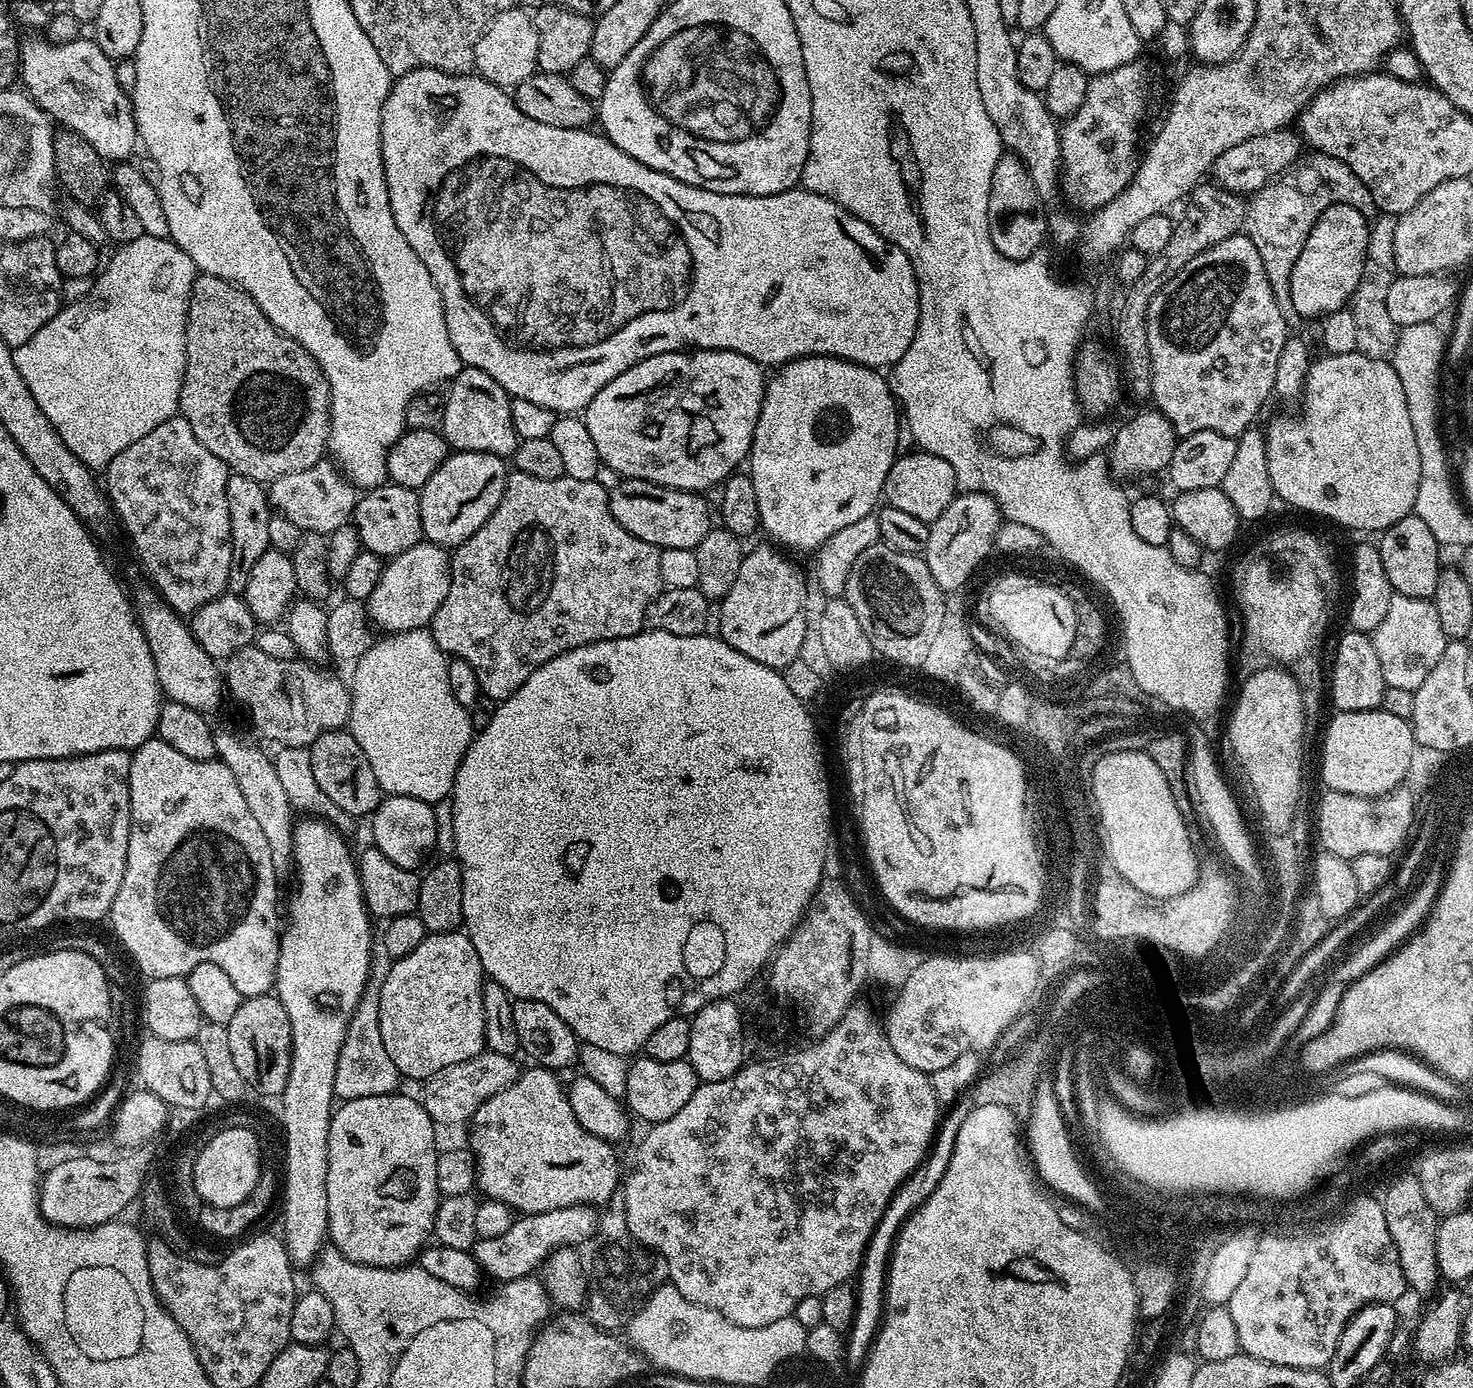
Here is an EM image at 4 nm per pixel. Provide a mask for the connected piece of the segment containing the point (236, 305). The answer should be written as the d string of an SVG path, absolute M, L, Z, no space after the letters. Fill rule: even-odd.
M197 275L190 302L188 303L188 321L186 322L186 366L184 367L184 381L180 387L179 415L183 416L186 422L190 422L190 430L194 430L198 442L210 450L237 476L254 478L261 482L271 482L282 478L282 474L294 474L298 470L306 470L321 463L325 459L330 435L330 390L318 362L305 350L294 338L290 338L285 332L279 332L272 325L270 318L236 284L231 284L229 280L223 280L217 276Z

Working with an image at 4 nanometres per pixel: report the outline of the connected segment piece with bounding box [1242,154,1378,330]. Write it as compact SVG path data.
M1323 154L1308 155L1265 188L1251 193L1244 209L1242 229L1262 257L1262 270L1266 270L1266 282L1270 282L1270 290L1274 290L1274 302L1278 302L1278 310L1282 310L1282 318L1292 330L1302 324L1302 318L1298 310L1294 310L1294 298L1290 298L1290 274L1294 274L1294 262L1298 262L1298 254L1302 254L1302 246L1306 246L1314 222L1335 204L1354 206L1354 210L1369 218L1378 212L1370 190L1366 190L1362 178L1358 178L1346 162Z

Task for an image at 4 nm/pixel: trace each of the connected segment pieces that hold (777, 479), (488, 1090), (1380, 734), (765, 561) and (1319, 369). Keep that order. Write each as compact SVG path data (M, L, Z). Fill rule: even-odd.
M799 356L796 360L789 360L788 363L779 365L773 372L776 373L773 376L771 373L770 379L764 386L764 401L758 414L758 426L754 430L752 450L748 453L746 468L754 482L754 494L758 498L760 528L768 531L777 545L785 549L797 548L800 552L812 554L830 537L838 534L842 526L851 526L854 522L858 522L858 518L873 515L874 509L881 503L886 474L890 474L890 466L898 455L896 443L900 440L900 428L902 432L902 416L898 411L898 401L892 394L891 383L885 377L883 380L880 377L883 375L875 368L867 368L837 356Z
M480 1052L466 1062L458 1062L449 1068L443 1068L423 1081L424 1096L422 1103L426 1114L430 1114L432 1123L437 1126L443 1124L460 1124L471 1121L472 1115L494 1094L498 1094L516 1079L518 1075L517 1061L506 1054Z
M1383 710L1336 712L1333 717L1322 732L1324 753L1320 756L1320 776L1325 789L1377 798L1397 791L1406 778L1411 750L1417 745L1411 723Z
M771 543L760 544L749 551L738 570L738 579L730 586L730 594L719 601L721 640L734 650L746 654L746 658L754 658L754 662L762 662L762 666L784 670L795 660L801 659L804 639L808 636L808 620L804 617L804 576L783 556L785 553Z
M1358 351L1321 357L1313 359L1304 379L1304 413L1297 420L1276 416L1264 432L1272 491L1286 503L1325 516L1344 528L1383 533L1394 522L1413 515L1418 498L1418 442L1414 442L1406 390L1402 390L1402 382L1387 359L1364 357Z

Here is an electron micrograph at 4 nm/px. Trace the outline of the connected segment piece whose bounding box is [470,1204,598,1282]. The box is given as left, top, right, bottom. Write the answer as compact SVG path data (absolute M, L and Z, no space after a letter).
M575 1204L574 1206L564 1206L558 1210L546 1210L545 1212L529 1212L520 1214L515 1217L510 1226L510 1230L506 1230L506 1234L498 1234L498 1238L486 1238L485 1240L477 1239L472 1245L470 1251L477 1266L480 1267L481 1273L485 1277L493 1276L496 1282L506 1280L517 1280L523 1276L532 1276L533 1273L543 1265L550 1253L556 1251L557 1248L567 1248L584 1243L593 1239L598 1232L598 1212L591 1204Z

